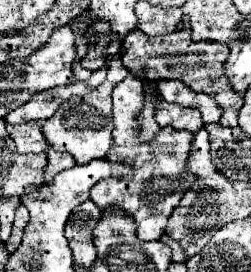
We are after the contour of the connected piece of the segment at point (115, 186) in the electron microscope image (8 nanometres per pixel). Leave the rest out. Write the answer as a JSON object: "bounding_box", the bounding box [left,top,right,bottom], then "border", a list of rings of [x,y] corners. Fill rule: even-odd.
{"bounding_box":[91,75,195,241],"border":[[[127,75],[113,89],[113,145],[103,159],[119,161],[133,167],[131,173],[121,177],[105,177],[91,189],[91,199],[97,207],[105,209],[109,205],[121,205],[137,223],[137,235],[143,241],[157,241],[167,227],[167,219],[179,205],[185,191],[195,183],[195,175],[187,169],[187,157],[193,149],[193,133],[163,127],[161,133],[149,143],[137,141],[137,129],[133,125],[133,113],[141,109],[141,85],[143,81]]]}

